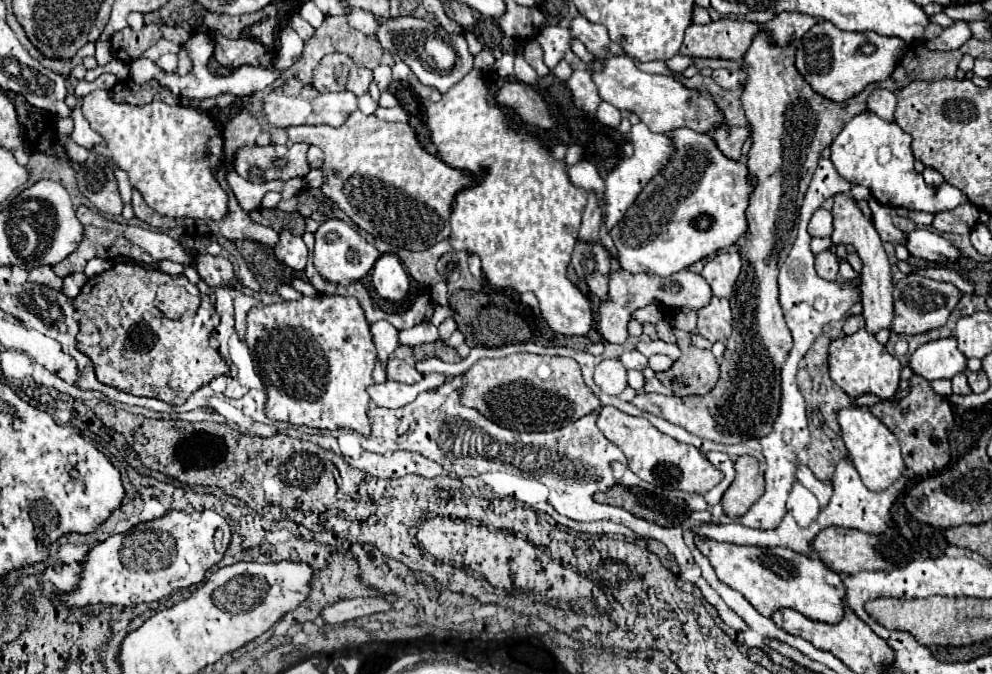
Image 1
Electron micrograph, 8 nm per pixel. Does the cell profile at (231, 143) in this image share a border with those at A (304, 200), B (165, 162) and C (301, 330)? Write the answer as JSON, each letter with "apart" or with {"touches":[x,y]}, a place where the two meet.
{"A":"apart","B":{"touches":[222,145]},"C":"apart"}

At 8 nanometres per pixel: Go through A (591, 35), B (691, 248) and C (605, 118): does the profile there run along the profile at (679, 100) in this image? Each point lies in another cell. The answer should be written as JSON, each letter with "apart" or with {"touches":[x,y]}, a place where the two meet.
{"A":{"touches":[612,54]},"B":{"touches":[689,128]},"C":{"touches":[612,104]}}

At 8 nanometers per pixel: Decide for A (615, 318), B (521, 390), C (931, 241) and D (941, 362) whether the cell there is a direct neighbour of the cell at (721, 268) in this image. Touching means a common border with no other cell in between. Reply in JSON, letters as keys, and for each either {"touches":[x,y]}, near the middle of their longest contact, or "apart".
{"A":{"touches":[707,283]},"B":"apart","C":"apart","D":"apart"}

